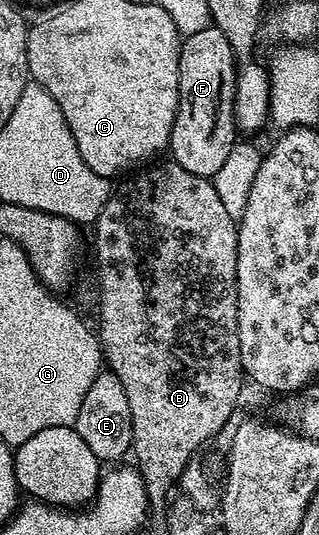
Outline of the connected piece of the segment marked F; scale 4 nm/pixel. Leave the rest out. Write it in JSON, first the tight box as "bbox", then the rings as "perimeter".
{"bbox":[168,26,239,177],"perimeter":[[[212,26],[181,41],[179,102],[168,151],[173,152],[172,163],[183,166],[183,170],[191,170],[191,174],[213,177],[219,166],[223,166],[227,154],[231,154],[233,145],[238,143],[239,133],[233,113],[238,63],[231,42]]]}

